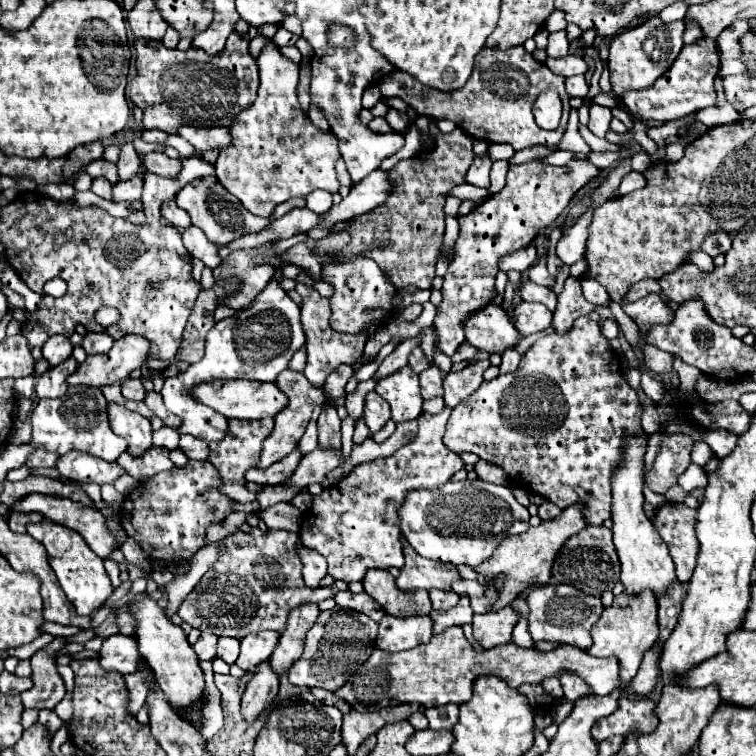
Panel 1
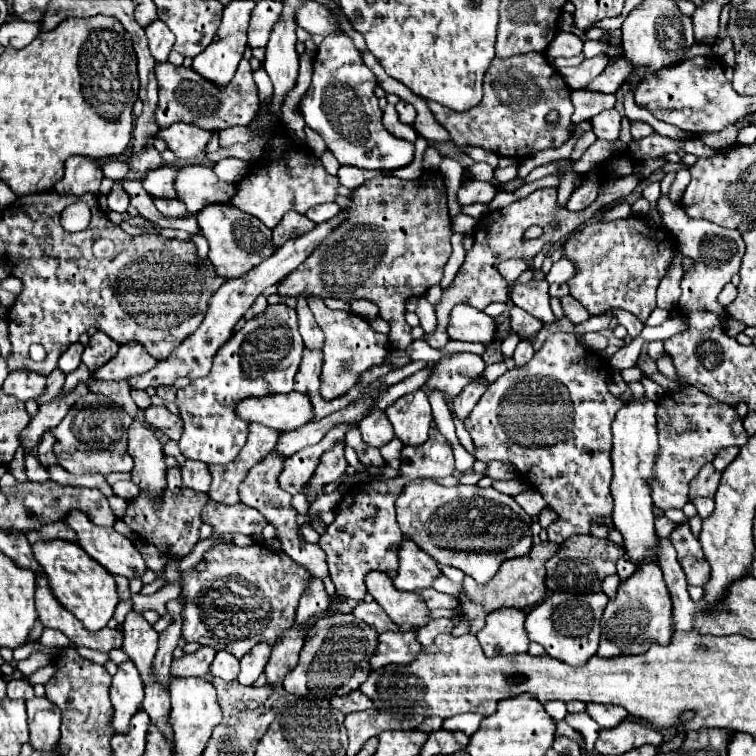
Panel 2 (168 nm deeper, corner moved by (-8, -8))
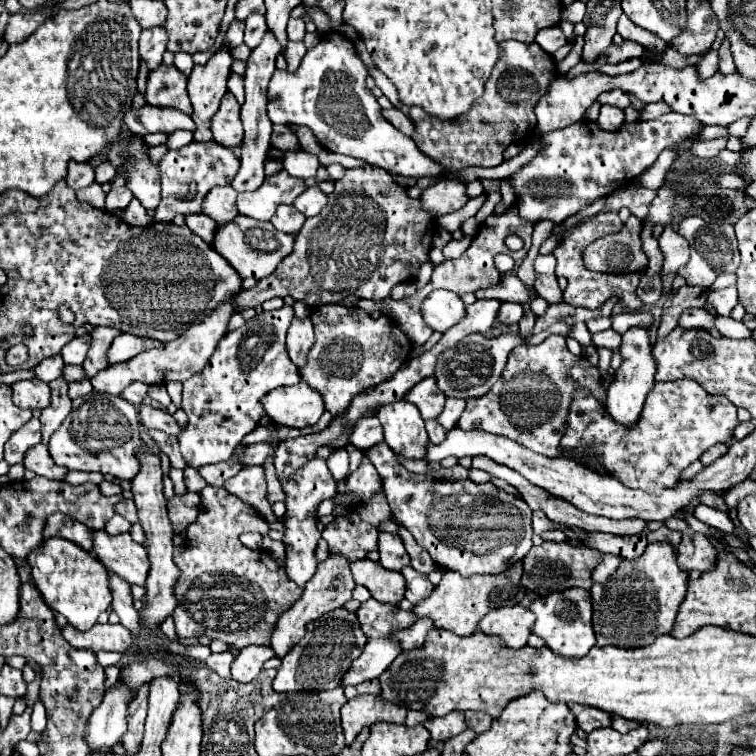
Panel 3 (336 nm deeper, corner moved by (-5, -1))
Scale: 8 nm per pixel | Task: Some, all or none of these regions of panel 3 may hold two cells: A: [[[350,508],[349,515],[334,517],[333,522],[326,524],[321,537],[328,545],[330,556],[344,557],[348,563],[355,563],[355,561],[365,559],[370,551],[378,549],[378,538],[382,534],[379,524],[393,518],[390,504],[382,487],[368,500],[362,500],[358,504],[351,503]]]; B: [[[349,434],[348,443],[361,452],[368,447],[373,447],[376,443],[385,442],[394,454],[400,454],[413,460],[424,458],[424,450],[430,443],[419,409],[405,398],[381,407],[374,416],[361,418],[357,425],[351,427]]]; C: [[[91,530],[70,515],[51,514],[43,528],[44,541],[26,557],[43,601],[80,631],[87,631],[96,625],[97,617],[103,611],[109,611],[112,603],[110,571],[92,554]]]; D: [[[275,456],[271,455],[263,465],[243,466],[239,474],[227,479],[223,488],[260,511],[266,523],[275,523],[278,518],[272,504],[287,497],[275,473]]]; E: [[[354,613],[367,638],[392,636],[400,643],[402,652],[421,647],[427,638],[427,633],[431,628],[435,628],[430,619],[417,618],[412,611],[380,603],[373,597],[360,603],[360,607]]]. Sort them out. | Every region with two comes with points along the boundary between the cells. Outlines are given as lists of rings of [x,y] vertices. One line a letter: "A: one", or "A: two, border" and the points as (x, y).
A: one
B: two, border (376, 415), (382, 426), (384, 441)
C: two, border (44, 539), (51, 536), (59, 536), (75, 542), (91, 552)
D: two, border (263, 465), (266, 493), (268, 502), (271, 505)
E: two, border (418, 618), (407, 628), (396, 630), (391, 635)

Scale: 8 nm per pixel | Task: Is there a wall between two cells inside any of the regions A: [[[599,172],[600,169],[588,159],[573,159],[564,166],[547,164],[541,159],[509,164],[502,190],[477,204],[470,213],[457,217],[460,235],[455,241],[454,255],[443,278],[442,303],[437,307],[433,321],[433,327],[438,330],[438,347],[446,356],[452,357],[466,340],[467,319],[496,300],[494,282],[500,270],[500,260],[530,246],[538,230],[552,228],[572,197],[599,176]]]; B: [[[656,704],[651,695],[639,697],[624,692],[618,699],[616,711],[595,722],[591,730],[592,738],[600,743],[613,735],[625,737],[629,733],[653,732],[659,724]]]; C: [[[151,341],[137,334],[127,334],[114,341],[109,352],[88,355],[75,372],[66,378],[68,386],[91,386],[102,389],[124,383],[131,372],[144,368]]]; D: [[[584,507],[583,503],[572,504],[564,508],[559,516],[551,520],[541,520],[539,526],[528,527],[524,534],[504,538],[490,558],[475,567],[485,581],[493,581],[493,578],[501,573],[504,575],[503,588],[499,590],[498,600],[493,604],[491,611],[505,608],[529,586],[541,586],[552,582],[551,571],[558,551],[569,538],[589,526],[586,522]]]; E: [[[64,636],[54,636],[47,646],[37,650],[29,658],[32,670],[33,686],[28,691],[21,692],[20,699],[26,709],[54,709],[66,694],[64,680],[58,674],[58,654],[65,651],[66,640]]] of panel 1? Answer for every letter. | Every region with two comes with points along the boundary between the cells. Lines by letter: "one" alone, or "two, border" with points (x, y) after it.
A: one
B: one
C: one
D: one
E: one

